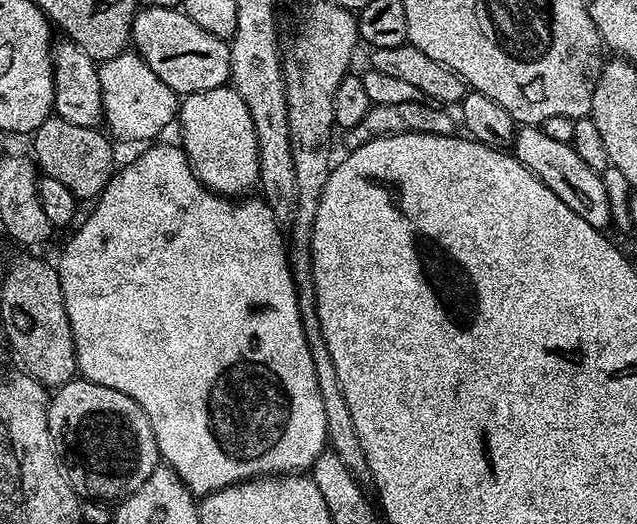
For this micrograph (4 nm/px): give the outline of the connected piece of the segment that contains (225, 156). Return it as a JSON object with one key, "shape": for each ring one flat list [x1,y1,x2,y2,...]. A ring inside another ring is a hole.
{"shape":[[230,86,194,92,182,97,177,113,177,124,183,127,181,147,187,159,193,165,194,175,212,192,232,198,242,197,259,183,259,143,257,130,253,130,253,118,249,118,249,106,241,102,241,94,237,94]]}

